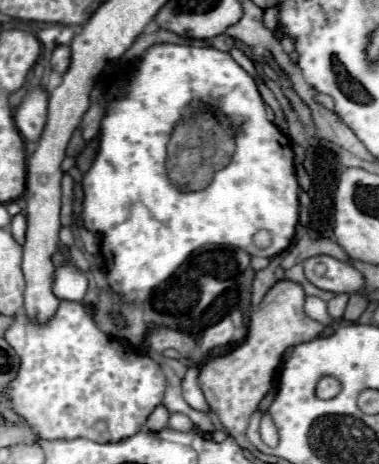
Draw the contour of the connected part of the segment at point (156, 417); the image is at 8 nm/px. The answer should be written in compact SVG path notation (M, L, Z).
M159 405L159 407L155 407L155 411L149 415L145 427L147 427L149 431L161 431L163 427L167 427L167 419L169 419L169 411L167 411L163 405Z

